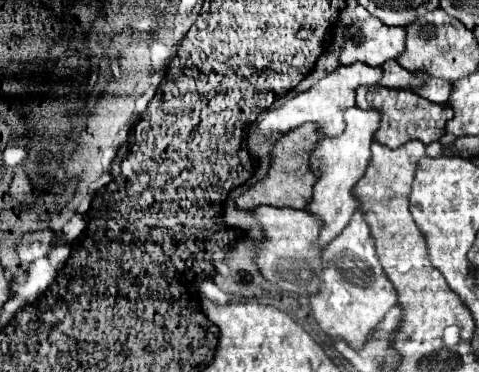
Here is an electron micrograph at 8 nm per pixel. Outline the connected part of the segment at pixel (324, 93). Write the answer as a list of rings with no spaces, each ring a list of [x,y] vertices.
[[[354,62],[350,66],[340,66],[332,74],[324,76],[318,84],[308,88],[306,92],[302,92],[294,98],[282,100],[278,108],[272,106],[272,108],[260,112],[258,120],[254,122],[254,130],[258,134],[270,134],[270,132],[284,134],[304,122],[312,122],[312,124],[316,124],[320,136],[328,136],[328,138],[338,136],[342,132],[342,128],[346,126],[344,124],[344,110],[355,106],[356,90],[360,86],[376,86],[380,82],[382,74],[384,74],[382,68],[370,68],[368,64],[362,64],[362,62]]]

